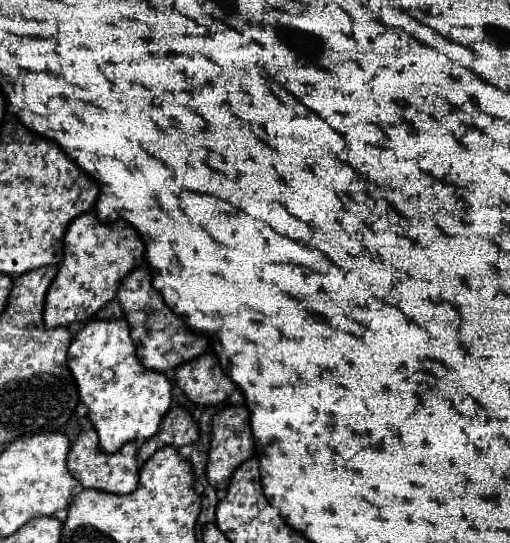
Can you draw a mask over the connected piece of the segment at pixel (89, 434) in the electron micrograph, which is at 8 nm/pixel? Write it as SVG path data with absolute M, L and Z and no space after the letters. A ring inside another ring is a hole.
M83 431L75 445L69 451L69 459L67 459L67 467L69 473L75 475L75 479L79 479L79 483L83 487L91 487L91 489L101 489L107 493L115 493L115 495L125 495L125 493L133 493L137 489L139 483L139 459L137 459L137 443L129 441L125 443L117 453L105 453L99 449L99 439L97 433L91 431Z

